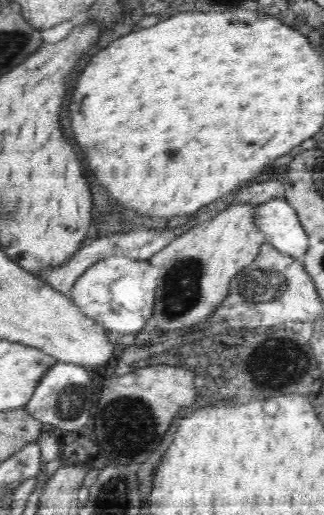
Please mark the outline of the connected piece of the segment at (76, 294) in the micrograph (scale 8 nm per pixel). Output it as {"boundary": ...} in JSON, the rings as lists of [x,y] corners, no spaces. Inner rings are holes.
{"boundary":[[[113,255],[94,263],[69,289],[68,296],[84,315],[91,317],[108,332],[117,336],[134,334],[144,329],[154,313],[156,275],[148,261],[134,261]]]}

